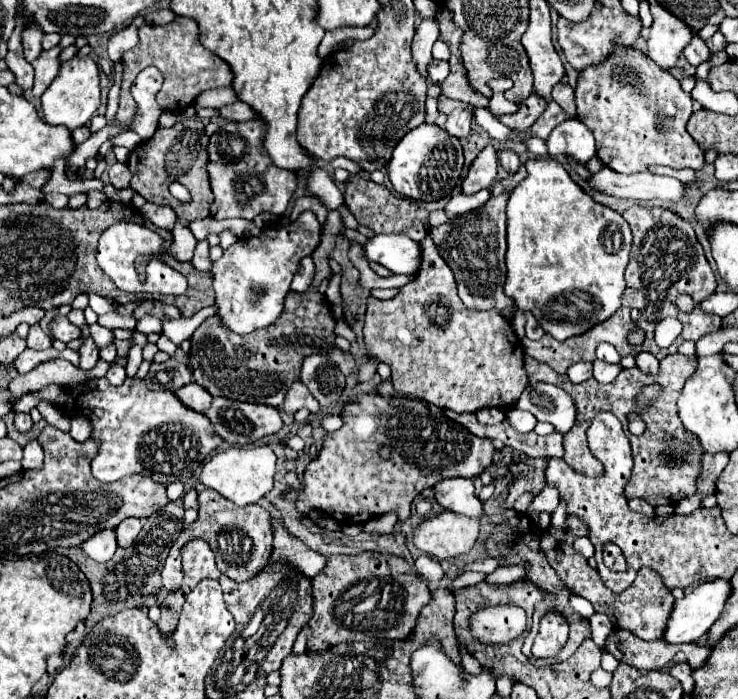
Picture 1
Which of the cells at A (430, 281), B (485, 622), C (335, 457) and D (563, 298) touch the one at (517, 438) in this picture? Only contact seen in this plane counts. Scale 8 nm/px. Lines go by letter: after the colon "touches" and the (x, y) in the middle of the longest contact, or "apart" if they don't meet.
A: touches (458, 411)
B: apart
C: touches (466, 427)
D: apart

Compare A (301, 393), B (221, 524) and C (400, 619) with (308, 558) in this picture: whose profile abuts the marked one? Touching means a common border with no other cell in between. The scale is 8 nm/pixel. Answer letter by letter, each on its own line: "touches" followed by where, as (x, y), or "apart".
A: apart
B: touches (272, 545)
C: touches (321, 570)

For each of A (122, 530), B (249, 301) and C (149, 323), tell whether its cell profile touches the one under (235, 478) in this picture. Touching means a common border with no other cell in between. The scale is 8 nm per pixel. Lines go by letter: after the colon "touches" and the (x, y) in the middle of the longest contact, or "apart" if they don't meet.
A: apart
B: apart
C: apart

